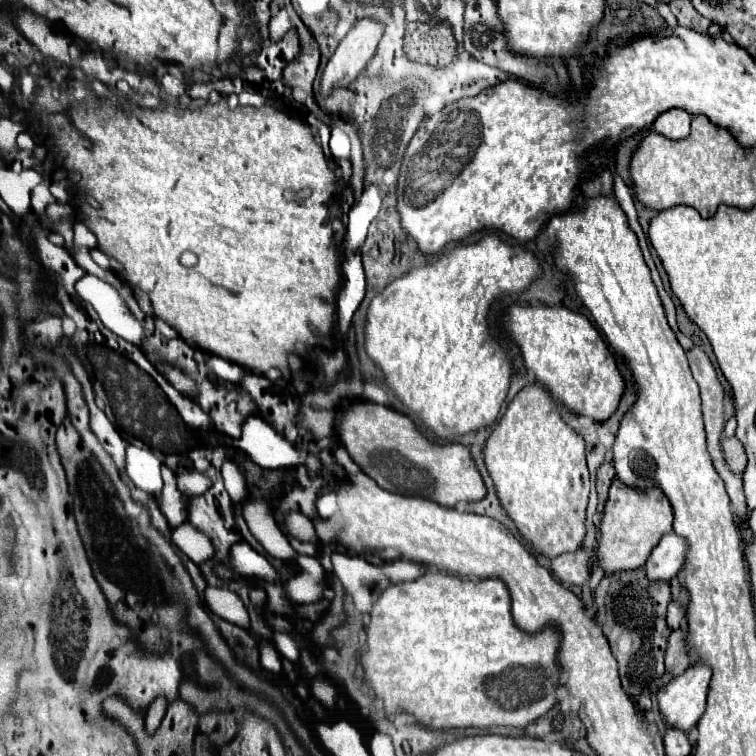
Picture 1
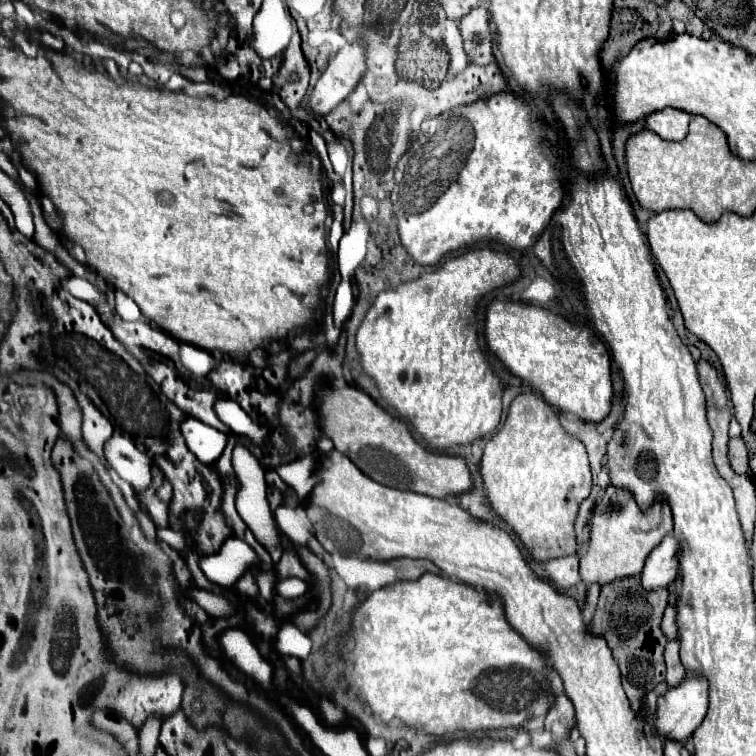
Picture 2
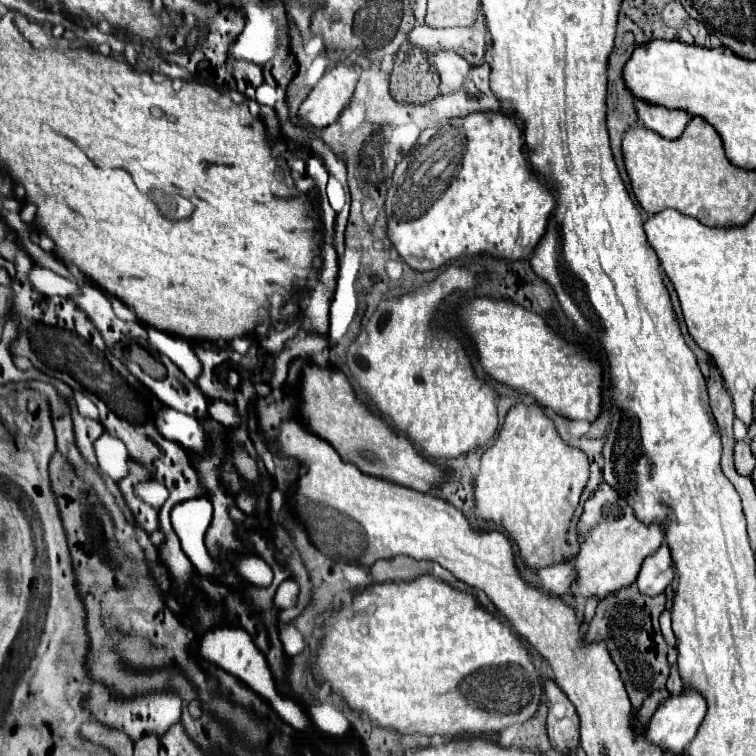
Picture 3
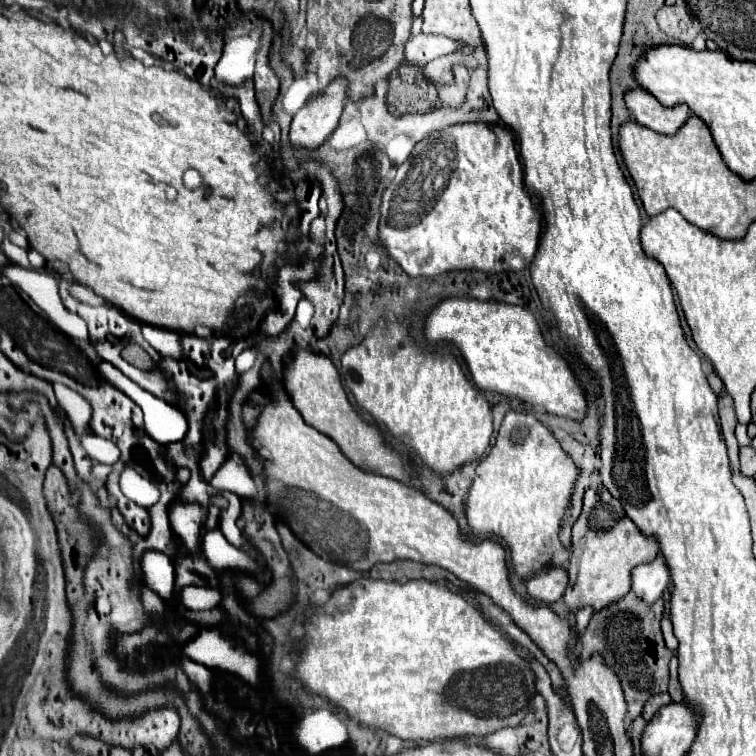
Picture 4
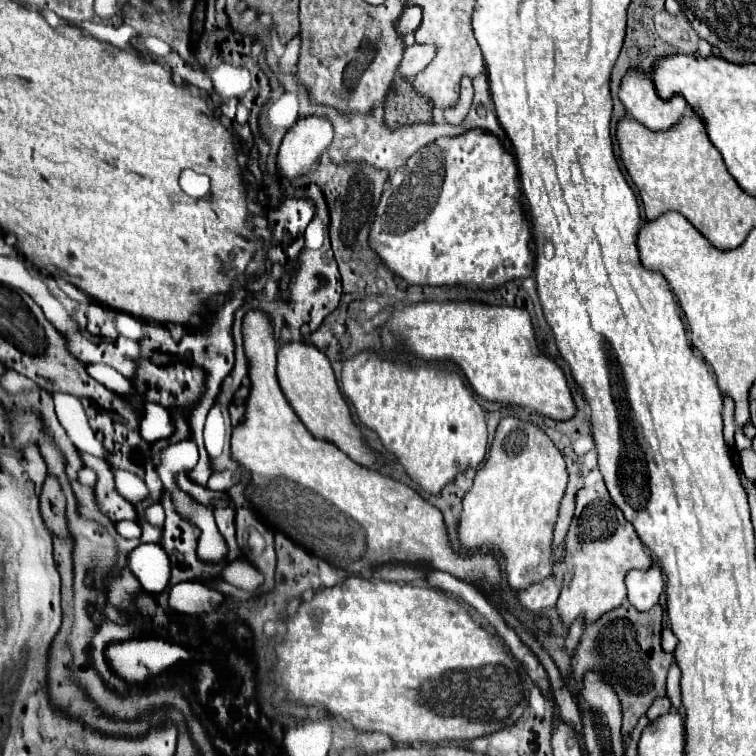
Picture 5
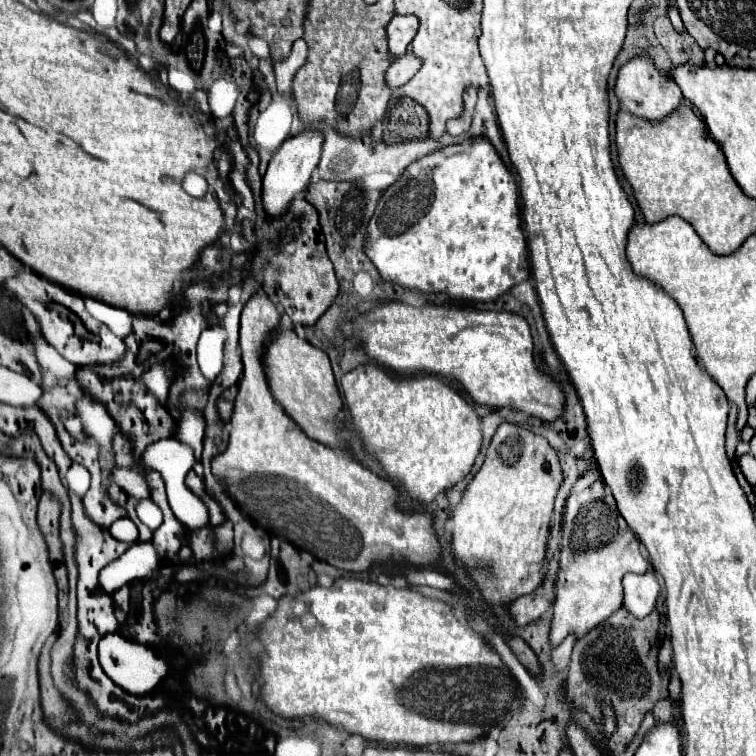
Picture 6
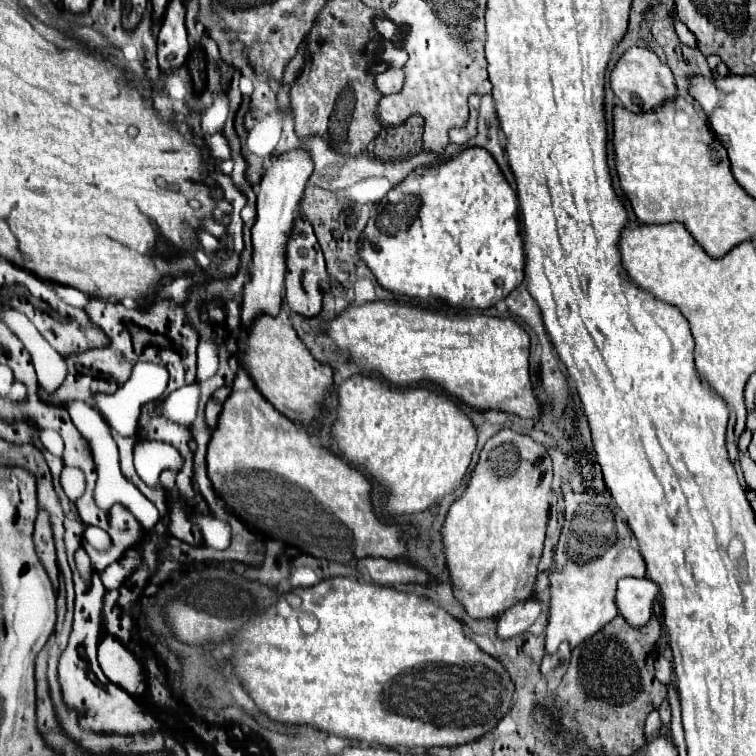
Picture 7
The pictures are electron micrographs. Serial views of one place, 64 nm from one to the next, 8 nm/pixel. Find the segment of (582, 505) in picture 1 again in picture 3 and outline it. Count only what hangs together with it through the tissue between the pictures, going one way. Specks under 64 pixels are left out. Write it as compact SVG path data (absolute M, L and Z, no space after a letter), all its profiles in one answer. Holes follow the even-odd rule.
M518 402L508 410L504 426L498 432L494 444L488 446L482 454L480 472L476 476L476 518L478 522L492 522L508 530L510 538L518 544L520 554L530 568L558 564L564 560L562 552L566 552L566 558L570 558L570 544L566 540L566 534L570 528L570 518L580 502L580 494L584 492L588 478L588 456L580 448L574 448L560 438L554 422L546 416L544 408L538 402Z

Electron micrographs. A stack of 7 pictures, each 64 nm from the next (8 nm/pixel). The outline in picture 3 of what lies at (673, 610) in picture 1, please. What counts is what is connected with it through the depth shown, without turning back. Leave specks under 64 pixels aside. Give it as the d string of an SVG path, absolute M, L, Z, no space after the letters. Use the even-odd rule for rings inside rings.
M662 612L660 616L660 628L662 628L662 634L664 634L664 640L668 642L668 646L676 646L676 638L674 638L674 632L672 632L672 626L670 626L670 612Z

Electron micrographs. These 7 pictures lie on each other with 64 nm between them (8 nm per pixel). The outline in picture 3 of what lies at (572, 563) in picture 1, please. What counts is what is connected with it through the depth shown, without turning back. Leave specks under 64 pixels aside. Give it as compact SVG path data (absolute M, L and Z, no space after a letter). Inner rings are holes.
M570 560L540 570L540 590L544 590L546 594L562 596L568 592L574 580L576 580L576 568L572 566Z

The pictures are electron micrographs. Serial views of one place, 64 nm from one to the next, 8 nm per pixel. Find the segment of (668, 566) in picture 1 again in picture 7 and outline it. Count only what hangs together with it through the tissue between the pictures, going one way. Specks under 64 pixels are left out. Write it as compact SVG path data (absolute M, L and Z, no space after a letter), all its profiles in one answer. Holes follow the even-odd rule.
M622 578L616 592L620 616L624 616L634 628L644 626L652 616L656 594L658 586L650 578Z

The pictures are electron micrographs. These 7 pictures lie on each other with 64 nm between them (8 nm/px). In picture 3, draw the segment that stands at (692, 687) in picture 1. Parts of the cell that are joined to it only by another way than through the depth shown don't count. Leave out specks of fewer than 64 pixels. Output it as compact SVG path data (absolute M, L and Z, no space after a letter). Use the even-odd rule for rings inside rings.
M684 688L684 692L668 696L660 702L656 714L648 724L646 736L654 744L662 746L662 750L682 754L694 740L698 726L704 720L704 714L704 696L694 688Z

